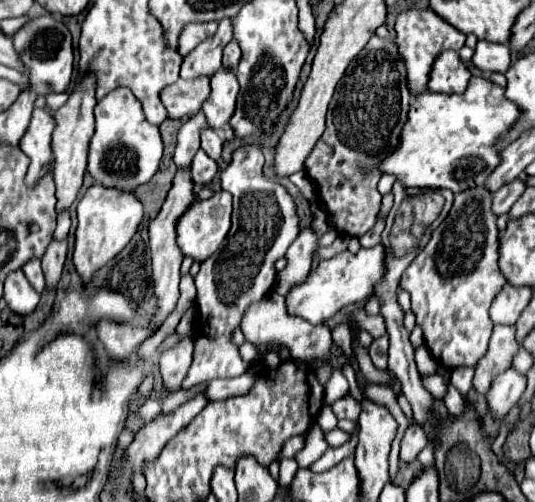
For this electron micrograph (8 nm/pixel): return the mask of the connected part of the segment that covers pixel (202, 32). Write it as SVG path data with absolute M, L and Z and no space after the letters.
M217 21L211 23L191 23L183 27L183 33L179 35L179 55L185 57L187 53L191 53L201 41L205 41L207 37L211 37L217 29Z

